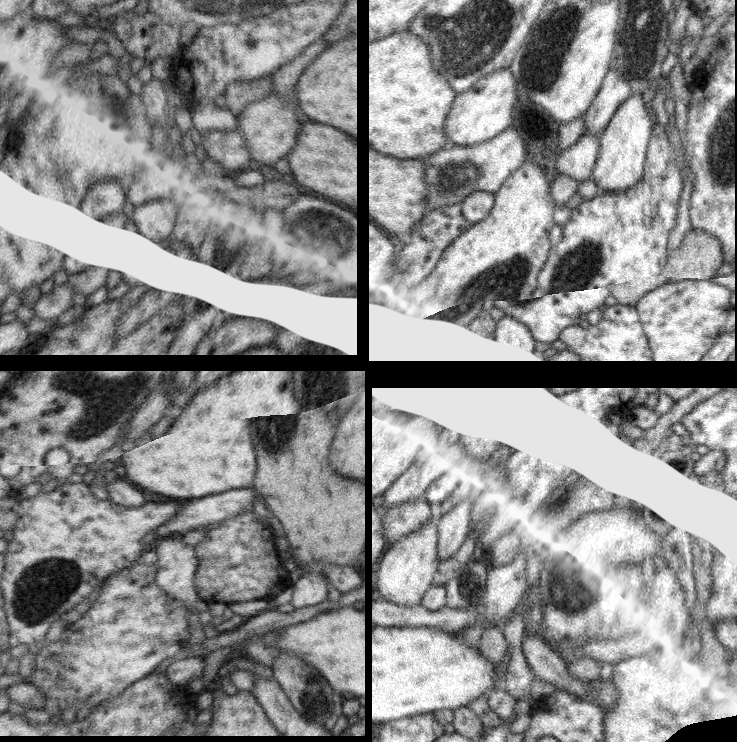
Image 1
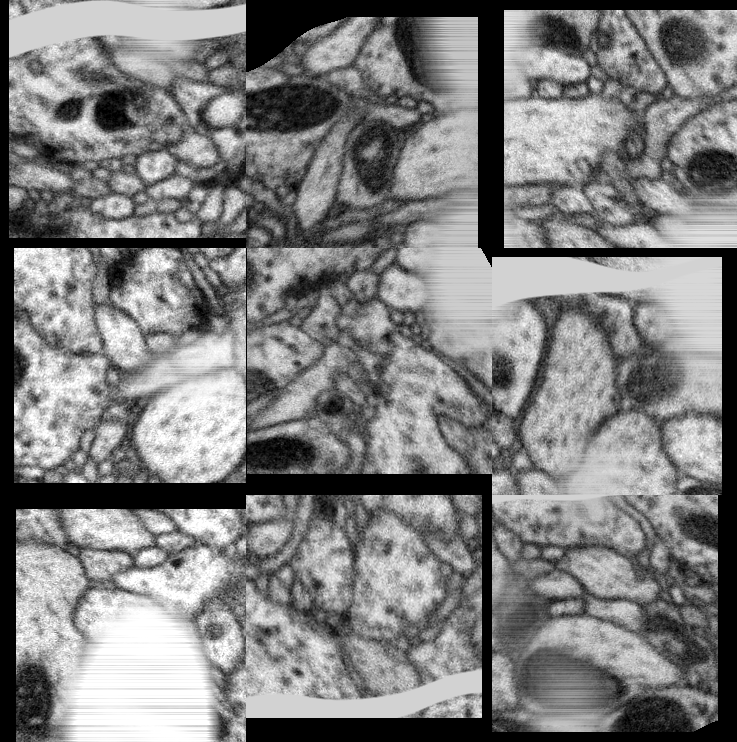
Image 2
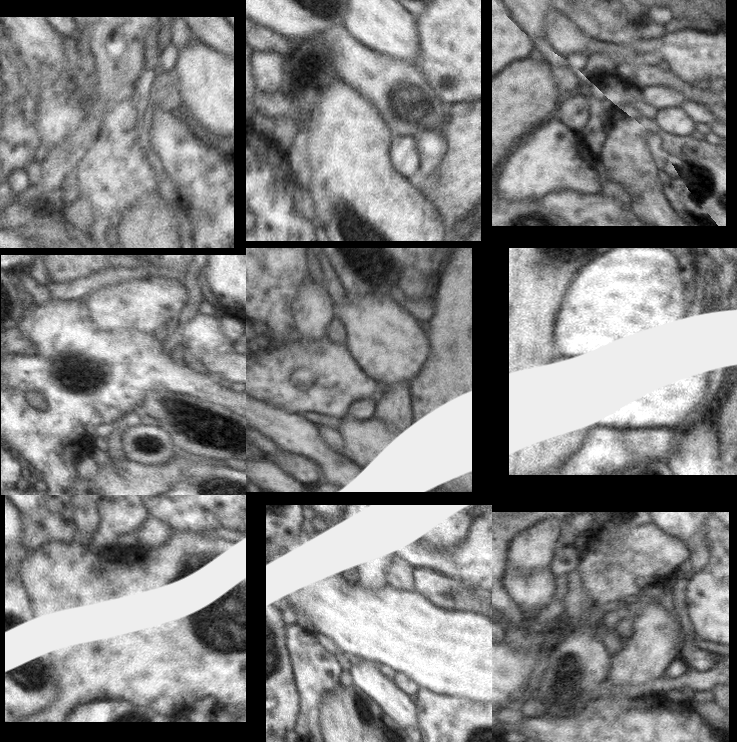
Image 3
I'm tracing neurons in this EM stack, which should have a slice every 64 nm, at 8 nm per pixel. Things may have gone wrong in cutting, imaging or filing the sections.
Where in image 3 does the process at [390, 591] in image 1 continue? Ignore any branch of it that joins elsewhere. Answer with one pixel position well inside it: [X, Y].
[375, 445]

